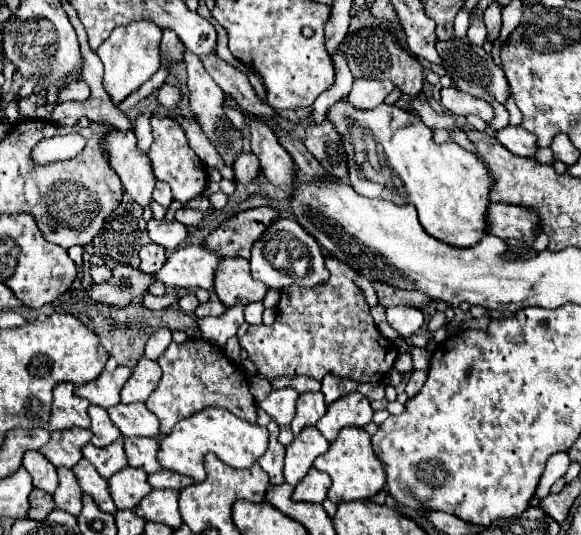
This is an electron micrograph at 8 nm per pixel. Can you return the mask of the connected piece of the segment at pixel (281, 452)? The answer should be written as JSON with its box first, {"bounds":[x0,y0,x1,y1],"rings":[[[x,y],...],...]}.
{"bounds":[259,420,285,484],"rings":[[[273,420],[269,422],[267,426],[269,430],[269,450],[259,458],[259,464],[263,466],[265,472],[271,474],[273,478],[273,484],[283,484],[283,456],[285,456],[285,448],[277,442],[277,436],[279,436],[279,424],[275,424]]]}

